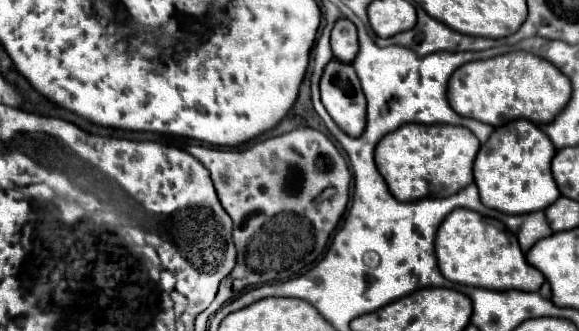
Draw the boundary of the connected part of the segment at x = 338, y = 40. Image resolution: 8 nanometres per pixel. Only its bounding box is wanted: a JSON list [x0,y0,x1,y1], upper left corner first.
[331,18,359,62]

